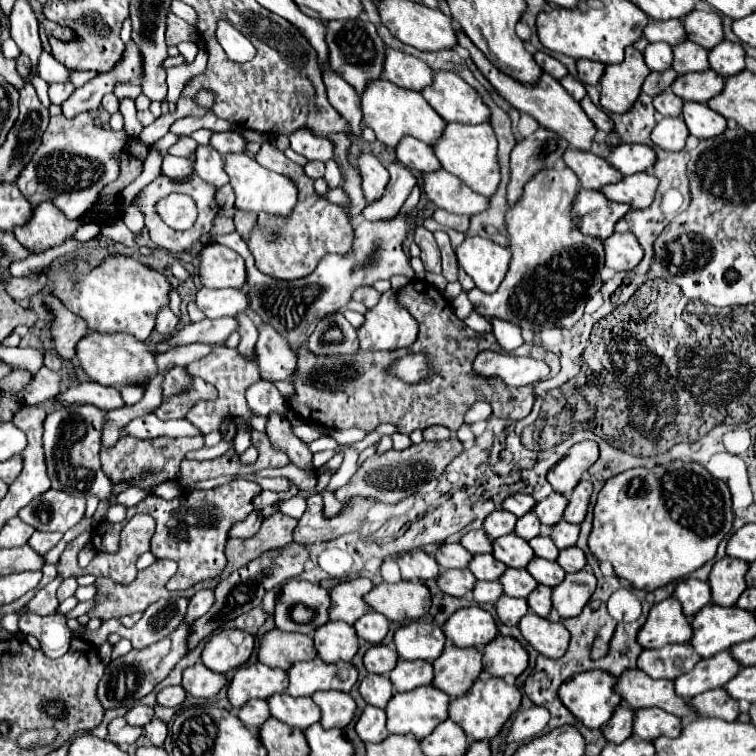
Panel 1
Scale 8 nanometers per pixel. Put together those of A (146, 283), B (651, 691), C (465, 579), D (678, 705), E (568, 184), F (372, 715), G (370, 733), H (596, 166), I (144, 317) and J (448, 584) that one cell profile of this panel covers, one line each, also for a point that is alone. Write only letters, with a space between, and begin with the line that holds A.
A I
B D
C J
E
F G
H

